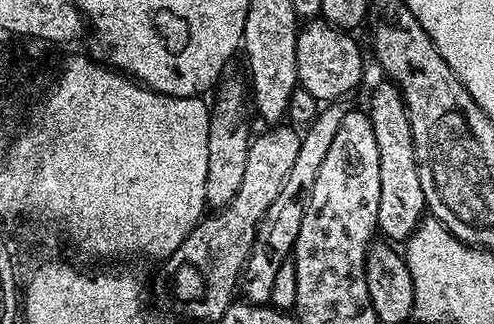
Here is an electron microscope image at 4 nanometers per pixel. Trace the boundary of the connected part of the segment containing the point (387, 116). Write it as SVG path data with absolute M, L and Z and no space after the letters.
M383 80L372 92L369 117L373 124L373 136L377 140L377 156L381 168L381 200L377 208L377 230L386 241L403 244L410 238L412 230L420 221L427 201L421 192L421 180L417 176L407 109L403 104L403 97L399 94L399 87L394 82Z

